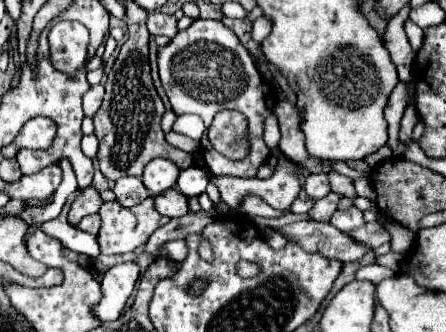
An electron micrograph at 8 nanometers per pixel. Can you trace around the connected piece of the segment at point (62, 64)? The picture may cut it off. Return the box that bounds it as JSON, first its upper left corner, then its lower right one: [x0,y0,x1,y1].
[50,22,102,74]

